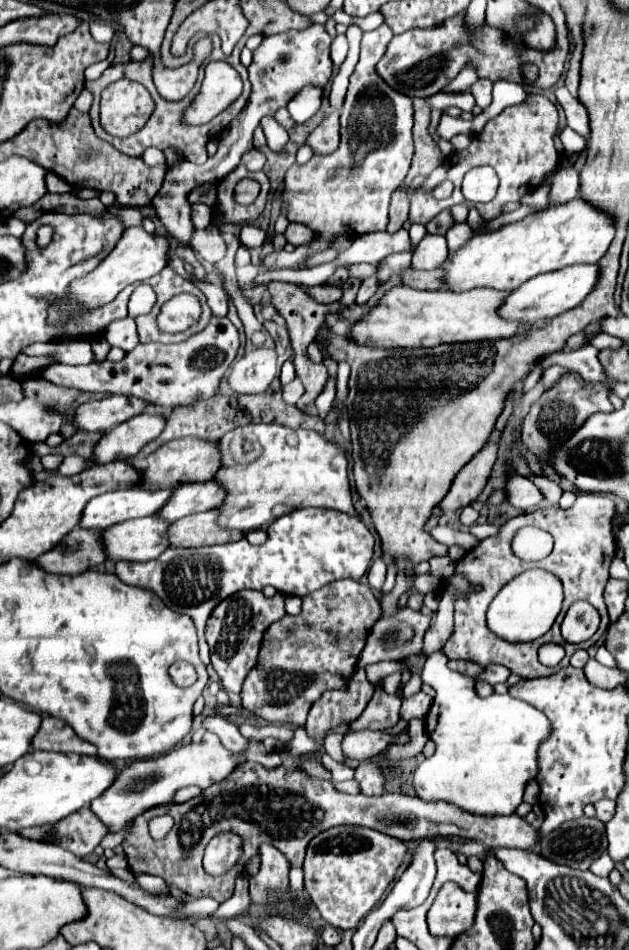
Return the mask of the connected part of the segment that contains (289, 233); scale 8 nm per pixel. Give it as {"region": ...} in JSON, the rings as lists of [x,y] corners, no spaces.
{"region":[[[290,223],[288,229],[286,229],[286,233],[284,233],[284,237],[286,237],[288,243],[292,243],[292,245],[298,247],[298,245],[308,243],[314,237],[314,233],[306,225],[302,225],[302,223]]]}

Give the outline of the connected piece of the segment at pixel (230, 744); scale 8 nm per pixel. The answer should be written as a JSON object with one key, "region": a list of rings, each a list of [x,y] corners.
{"region":[[[206,717],[204,729],[216,733],[220,737],[220,741],[224,743],[224,747],[228,747],[232,751],[242,751],[246,745],[246,739],[240,735],[238,727],[224,717]]]}

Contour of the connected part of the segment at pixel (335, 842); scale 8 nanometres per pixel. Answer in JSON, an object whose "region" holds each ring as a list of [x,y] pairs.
{"region":[[[348,825],[332,827],[316,835],[308,845],[304,859],[304,889],[324,921],[336,929],[354,931],[382,899],[406,855],[408,847],[404,841],[380,831]]]}

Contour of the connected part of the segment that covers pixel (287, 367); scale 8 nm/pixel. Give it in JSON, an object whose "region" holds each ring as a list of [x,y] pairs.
{"region":[[[289,359],[283,364],[281,368],[281,373],[280,373],[281,386],[284,387],[288,383],[290,383],[295,377],[296,377],[296,372],[293,365],[293,361]]]}

